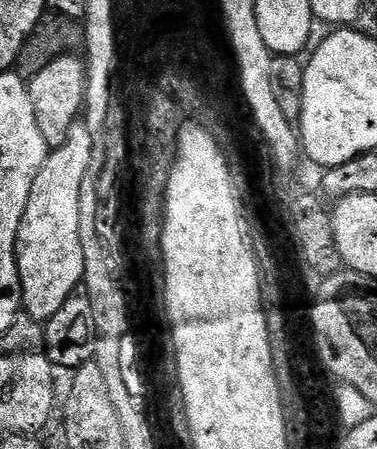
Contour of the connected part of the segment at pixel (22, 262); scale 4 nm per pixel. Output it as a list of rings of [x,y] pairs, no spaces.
[[[77,123],[73,125],[66,143],[55,146],[45,156],[42,171],[38,171],[38,179],[34,179],[34,187],[30,191],[30,203],[26,203],[26,215],[22,215],[22,223],[18,227],[16,253],[22,309],[27,316],[41,323],[48,322],[54,311],[58,311],[58,307],[62,307],[62,303],[66,303],[66,299],[70,299],[70,295],[77,292],[83,282],[83,253],[78,231],[78,191],[82,191],[82,179],[92,162],[92,135],[93,130],[87,124]]]

